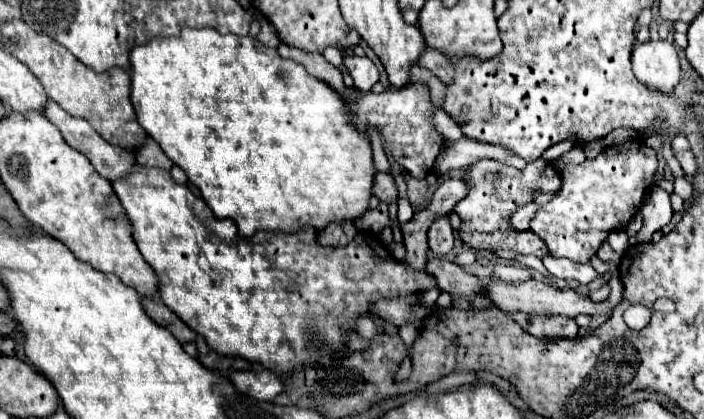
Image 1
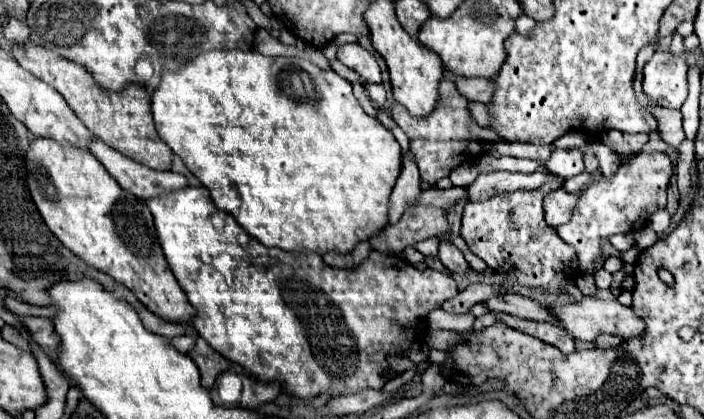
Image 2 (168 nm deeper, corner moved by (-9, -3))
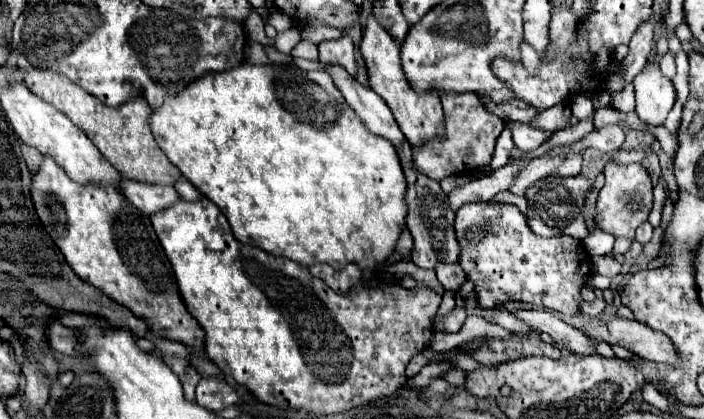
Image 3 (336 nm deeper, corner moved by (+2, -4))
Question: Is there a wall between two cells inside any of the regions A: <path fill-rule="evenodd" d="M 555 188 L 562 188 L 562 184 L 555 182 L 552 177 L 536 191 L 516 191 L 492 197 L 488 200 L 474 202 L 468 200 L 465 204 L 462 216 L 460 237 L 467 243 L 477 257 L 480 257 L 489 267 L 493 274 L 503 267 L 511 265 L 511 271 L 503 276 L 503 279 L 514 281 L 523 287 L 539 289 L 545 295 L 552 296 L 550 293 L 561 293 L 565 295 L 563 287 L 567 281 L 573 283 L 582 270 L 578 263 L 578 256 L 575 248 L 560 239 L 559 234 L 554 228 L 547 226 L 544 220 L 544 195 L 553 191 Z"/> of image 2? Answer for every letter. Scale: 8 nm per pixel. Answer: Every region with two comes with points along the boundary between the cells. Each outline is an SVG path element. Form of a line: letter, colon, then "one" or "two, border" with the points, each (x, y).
A: one

